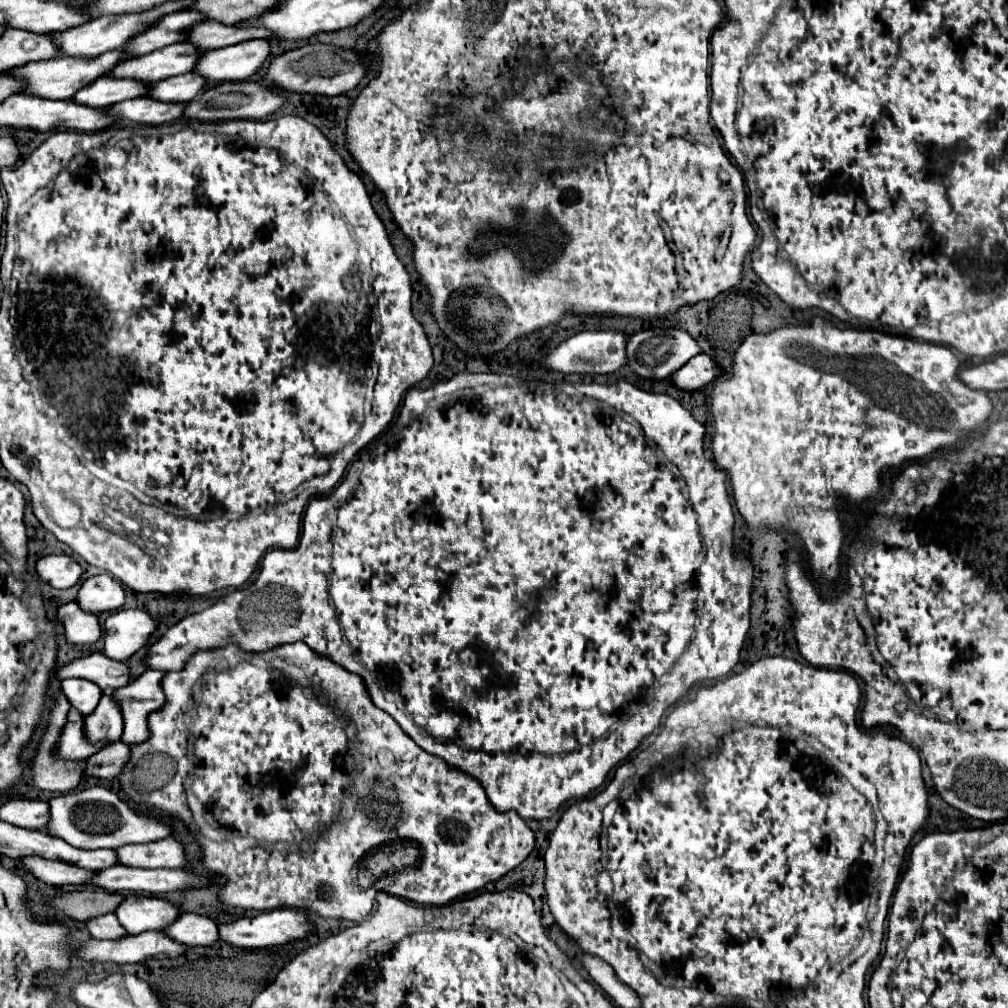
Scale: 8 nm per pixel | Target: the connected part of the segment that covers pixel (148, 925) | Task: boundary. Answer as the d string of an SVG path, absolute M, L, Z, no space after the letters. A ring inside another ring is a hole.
M127 895L115 909L115 917L129 935L137 935L143 931L159 931L179 913L181 911L169 901L145 895Z

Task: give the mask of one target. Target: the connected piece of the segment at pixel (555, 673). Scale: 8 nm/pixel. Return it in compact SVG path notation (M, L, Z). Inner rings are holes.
M465 371L445 383L437 383L435 387L424 390L411 388L405 395L397 421L375 439L375 445L369 443L363 449L359 461L353 463L341 485L329 497L313 499L309 503L303 517L303 533L311 533L307 535L311 539L303 543L301 535L295 549L269 551L257 579L247 589L233 591L213 607L171 625L167 633L149 647L145 665L157 671L181 669L189 653L223 647L229 641L235 641L243 651L255 653L281 643L305 641L311 649L331 657L347 671L361 675L373 703L379 709L391 713L399 727L423 751L437 755L451 767L479 779L489 801L497 809L515 809L523 819L547 819L567 799L577 799L597 789L605 781L609 769L627 759L627 755L637 749L639 743L659 725L665 715L665 707L679 701L693 683L724 679L739 661L739 651L749 629L753 567L733 547L735 515L725 487L725 473L715 467L711 459L707 459L703 437L705 427L695 421L679 401L669 395L641 391L627 381L610 385L596 382L527 383L503 373L473 374ZM379 565L383 565L383 597L379 597ZM339 621L351 649L345 641L341 641ZM661 677L671 681L671 691L657 685Z

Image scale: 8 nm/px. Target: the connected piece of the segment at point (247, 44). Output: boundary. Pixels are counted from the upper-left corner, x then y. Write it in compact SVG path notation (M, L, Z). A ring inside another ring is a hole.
M249 39L231 47L199 53L193 73L207 81L243 81L253 75L269 55L267 39Z

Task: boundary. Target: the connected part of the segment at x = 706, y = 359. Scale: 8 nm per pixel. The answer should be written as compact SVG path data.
M699 353L689 363L685 363L677 373L671 375L671 383L683 391L697 391L707 383L711 383L717 375L719 369L715 361L709 355Z

